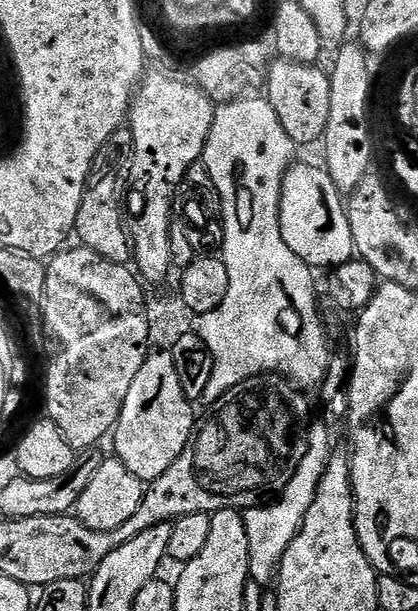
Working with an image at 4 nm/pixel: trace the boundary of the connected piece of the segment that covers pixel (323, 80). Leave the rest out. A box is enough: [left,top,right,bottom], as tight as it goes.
[264,60,332,146]

